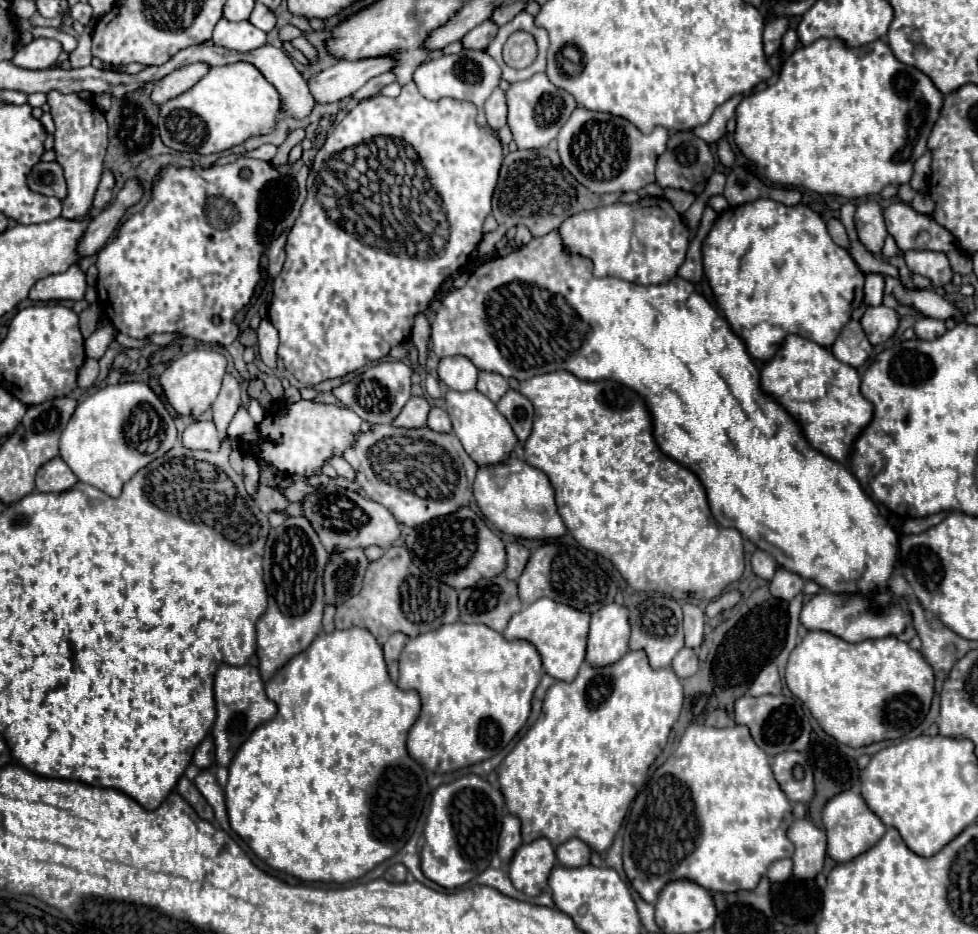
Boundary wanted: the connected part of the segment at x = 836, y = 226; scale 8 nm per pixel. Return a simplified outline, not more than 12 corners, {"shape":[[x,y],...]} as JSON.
{"shape":[[828,218],[826,226],[838,246],[850,250],[842,222]]}

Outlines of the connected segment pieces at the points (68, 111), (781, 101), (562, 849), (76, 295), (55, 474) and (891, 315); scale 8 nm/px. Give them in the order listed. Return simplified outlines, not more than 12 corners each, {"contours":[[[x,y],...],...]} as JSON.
{"contours":[[[48,92],[62,218],[84,220],[108,146],[104,114],[76,94]],[[820,38],[736,108],[774,184],[908,184],[942,108],[884,40]],[[572,838],[556,848],[558,864],[582,868],[590,848]],[[78,264],[38,280],[30,298],[82,300],[86,278]],[[60,456],[36,472],[36,492],[66,492],[78,478]],[[868,308],[860,324],[872,344],[884,344],[898,328],[898,314]]]}

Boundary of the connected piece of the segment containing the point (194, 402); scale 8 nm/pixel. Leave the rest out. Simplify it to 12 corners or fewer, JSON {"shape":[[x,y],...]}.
{"shape":[[205,346],[160,376],[168,404],[196,420],[216,400],[226,358]]}

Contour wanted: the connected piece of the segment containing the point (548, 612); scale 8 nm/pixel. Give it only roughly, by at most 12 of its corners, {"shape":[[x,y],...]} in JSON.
{"shape":[[540,598],[510,618],[506,640],[530,640],[544,672],[574,680],[590,614]]}

